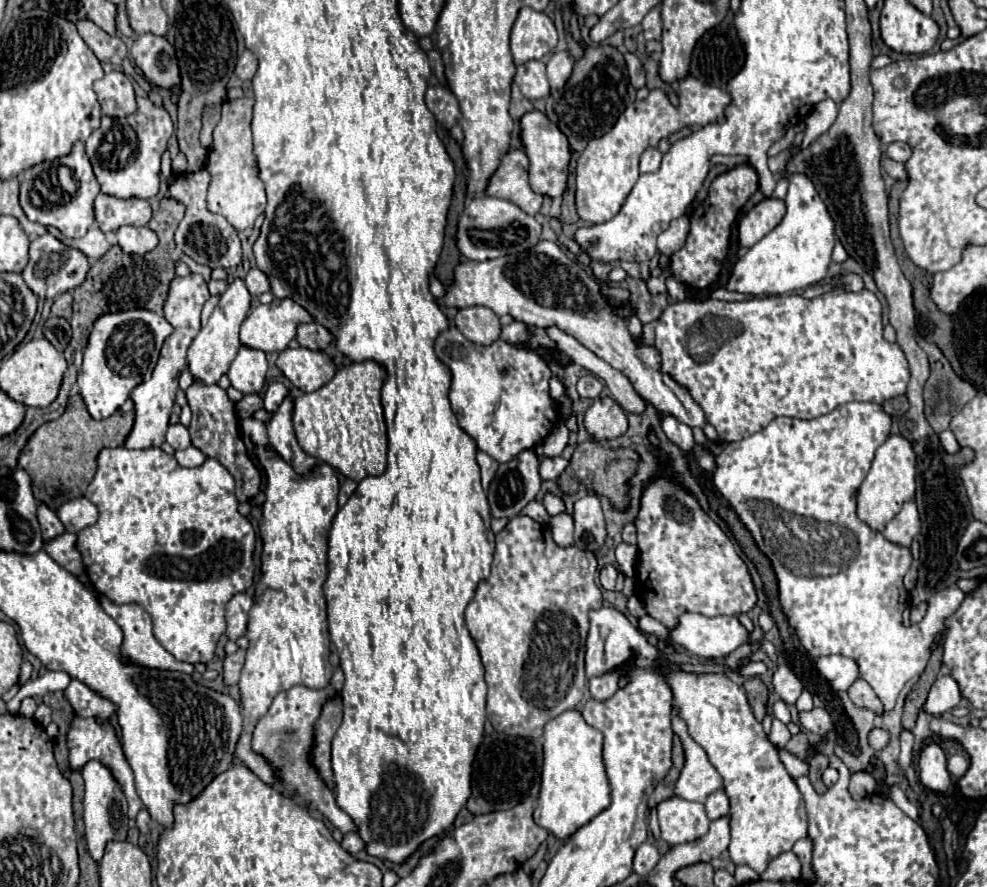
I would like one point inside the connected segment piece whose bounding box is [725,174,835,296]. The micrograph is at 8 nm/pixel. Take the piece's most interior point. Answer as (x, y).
(795, 254)

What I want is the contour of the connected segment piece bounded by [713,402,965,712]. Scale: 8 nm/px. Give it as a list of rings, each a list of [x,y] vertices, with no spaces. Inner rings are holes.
[[[847,402],[813,420],[781,416],[761,432],[727,444],[727,448],[715,458],[717,470],[713,474],[713,484],[717,490],[725,500],[729,500],[739,520],[753,534],[757,546],[771,560],[779,580],[779,600],[783,612],[809,656],[815,658],[816,666],[821,656],[853,658],[859,664],[861,678],[869,682],[887,712],[895,708],[897,696],[907,680],[917,678],[925,670],[937,634],[943,632],[945,620],[953,616],[965,600],[965,592],[957,586],[943,588],[927,600],[927,614],[919,624],[905,627],[901,622],[901,612],[909,596],[903,588],[903,576],[911,566],[911,552],[909,548],[899,548],[897,544],[887,542],[879,532],[871,532],[871,528],[855,516],[855,492],[871,468],[875,450],[883,444],[883,440],[887,440],[889,434],[891,416],[881,404],[873,402]],[[769,504],[781,510],[771,512]],[[769,526],[781,530],[769,536]]]

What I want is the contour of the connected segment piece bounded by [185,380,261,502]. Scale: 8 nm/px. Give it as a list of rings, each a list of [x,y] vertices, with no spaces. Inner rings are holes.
[[[195,380],[185,390],[185,394],[187,394],[187,402],[189,402],[191,412],[193,412],[193,420],[189,424],[193,446],[199,448],[205,456],[219,460],[229,470],[229,474],[235,478],[237,500],[239,502],[251,500],[261,488],[261,474],[259,474],[257,466],[251,462],[251,458],[247,456],[245,444],[239,436],[239,422],[237,422],[237,416],[235,416],[235,402],[217,384],[207,386],[199,380]]]

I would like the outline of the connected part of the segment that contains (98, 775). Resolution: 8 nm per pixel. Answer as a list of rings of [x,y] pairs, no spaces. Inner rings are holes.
[[[89,760],[83,766],[83,780],[85,780],[85,832],[87,832],[87,846],[93,860],[101,860],[103,848],[111,840],[125,840],[127,838],[127,800],[121,790],[121,784],[115,780],[113,772],[99,760]]]

